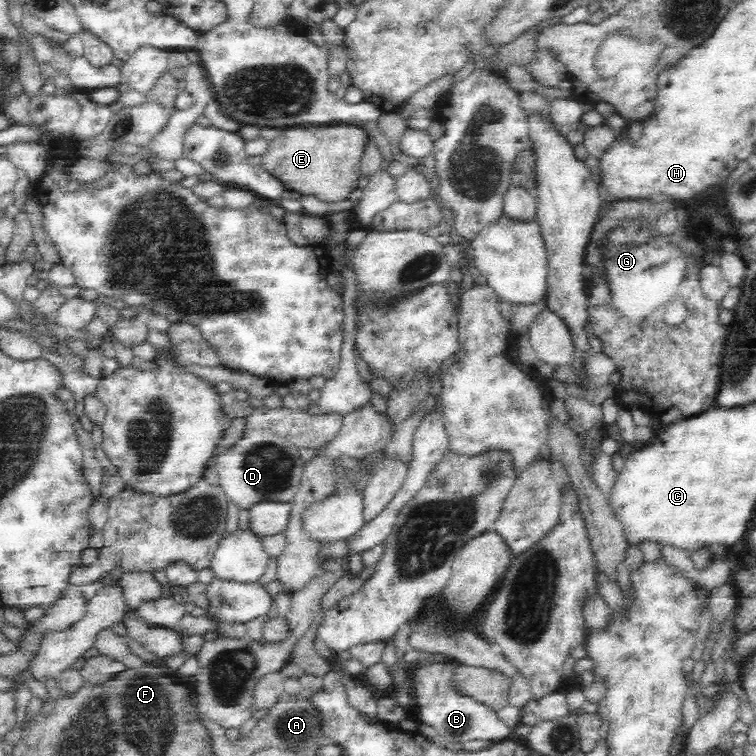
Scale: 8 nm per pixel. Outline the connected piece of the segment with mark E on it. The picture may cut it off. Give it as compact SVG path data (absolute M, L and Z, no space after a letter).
M331 122L288 126L280 128L279 133L269 140L268 150L260 155L260 165L276 175L286 189L331 203L346 199L357 188L361 158L368 139L361 124Z

